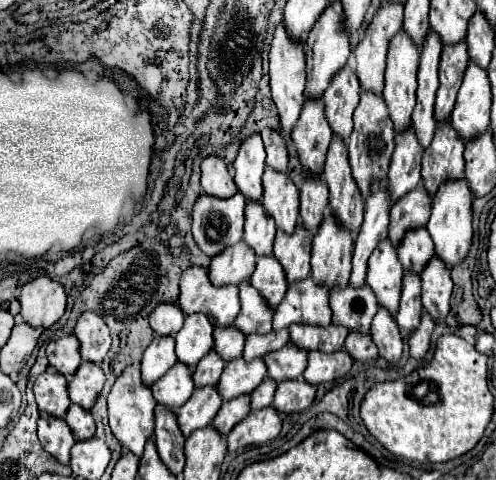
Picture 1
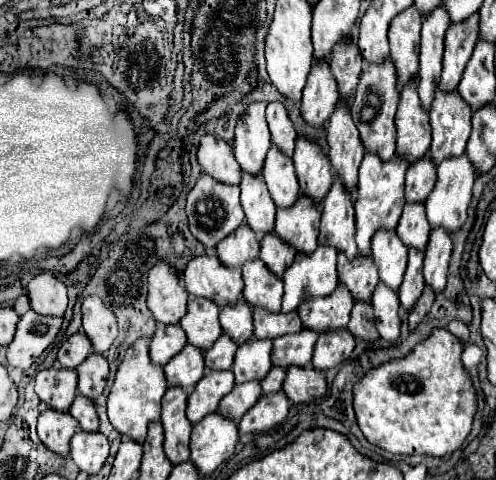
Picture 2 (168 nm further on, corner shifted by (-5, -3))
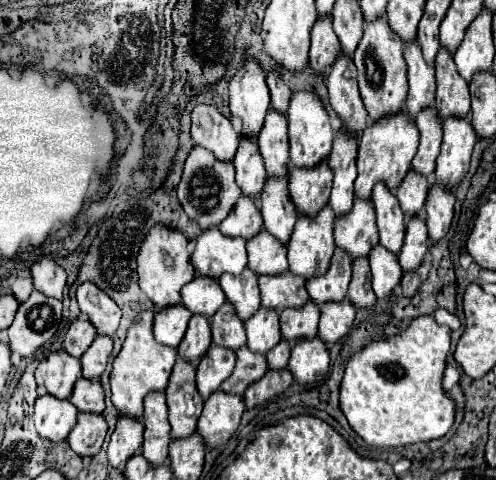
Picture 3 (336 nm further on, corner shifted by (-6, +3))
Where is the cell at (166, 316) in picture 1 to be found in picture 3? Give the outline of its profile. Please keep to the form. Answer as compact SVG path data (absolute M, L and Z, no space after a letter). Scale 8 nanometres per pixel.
M156 226L148 232L144 238L140 252L138 252L138 276L140 276L140 288L146 292L146 296L154 302L158 310L168 306L182 304L180 290L188 282L194 280L194 272L190 266L190 254L188 254L188 240L182 232L170 230L166 226Z

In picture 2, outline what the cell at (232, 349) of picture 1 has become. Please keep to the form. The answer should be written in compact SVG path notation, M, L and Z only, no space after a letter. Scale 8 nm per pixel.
M241 298L241 302L235 302L235 306L225 306L219 314L219 322L223 326L223 332L229 334L237 344L247 342L247 338L253 336L253 310L247 306L247 302Z

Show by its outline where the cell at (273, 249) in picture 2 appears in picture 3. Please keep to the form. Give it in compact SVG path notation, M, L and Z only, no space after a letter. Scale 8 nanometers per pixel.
M266 180L264 192L260 196L260 212L264 218L264 228L284 246L290 242L294 224L298 220L294 204L288 196L286 182L288 180Z

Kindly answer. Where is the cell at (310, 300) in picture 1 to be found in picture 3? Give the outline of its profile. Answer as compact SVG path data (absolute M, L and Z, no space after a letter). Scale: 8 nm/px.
M324 208L316 218L298 216L288 242L288 264L294 276L316 278L328 272L334 254L334 220L332 208Z

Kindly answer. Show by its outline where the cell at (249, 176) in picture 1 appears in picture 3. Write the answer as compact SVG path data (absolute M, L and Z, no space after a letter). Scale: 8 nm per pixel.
M248 60L244 70L230 80L230 112L242 120L242 136L258 138L270 108L270 92L262 68Z

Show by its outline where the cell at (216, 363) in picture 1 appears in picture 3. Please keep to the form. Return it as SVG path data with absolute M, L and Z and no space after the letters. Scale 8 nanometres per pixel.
M226 302L216 316L210 320L212 328L212 344L228 348L228 350L238 350L246 344L244 336L244 324L236 318L236 312L232 312L232 306Z

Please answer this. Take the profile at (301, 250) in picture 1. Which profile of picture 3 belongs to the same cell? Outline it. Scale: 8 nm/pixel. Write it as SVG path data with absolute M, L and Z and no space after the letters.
M324 164L324 168L316 168L316 172L300 172L300 168L292 168L288 190L296 206L296 214L314 218L328 204L330 186L332 172L328 172L328 164Z

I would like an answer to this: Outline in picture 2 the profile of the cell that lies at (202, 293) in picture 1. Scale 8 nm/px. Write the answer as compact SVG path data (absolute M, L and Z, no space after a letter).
M203 254L193 258L183 272L183 280L191 296L209 298L219 308L235 304L243 292L241 268L223 266L217 254Z

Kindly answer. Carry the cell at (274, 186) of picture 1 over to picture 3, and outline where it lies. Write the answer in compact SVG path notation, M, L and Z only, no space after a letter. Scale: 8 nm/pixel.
M268 112L264 128L258 136L260 154L264 158L264 168L270 178L284 178L290 172L288 158L288 122L280 112Z

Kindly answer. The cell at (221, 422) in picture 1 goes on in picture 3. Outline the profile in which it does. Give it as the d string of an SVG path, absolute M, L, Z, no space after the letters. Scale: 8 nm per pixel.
M248 346L240 348L240 352L236 352L236 358L238 358L236 368L232 376L220 386L220 390L242 396L250 384L254 384L266 374L268 368L266 368L266 356L256 356L254 352L248 352Z

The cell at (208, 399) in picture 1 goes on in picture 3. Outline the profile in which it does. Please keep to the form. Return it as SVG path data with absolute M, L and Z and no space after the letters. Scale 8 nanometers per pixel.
M216 346L208 350L208 356L204 356L204 360L200 360L196 368L198 370L196 386L204 400L210 394L214 394L220 388L220 384L232 374L234 364L236 364L234 352L228 352L226 348L216 348Z

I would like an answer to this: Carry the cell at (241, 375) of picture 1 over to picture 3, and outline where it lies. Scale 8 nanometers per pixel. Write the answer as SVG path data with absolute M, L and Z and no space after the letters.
M260 308L256 312L256 316L252 316L244 322L244 328L246 328L246 336L248 336L246 346L258 354L270 352L282 340L280 326L278 326L278 312L268 312L268 310Z

